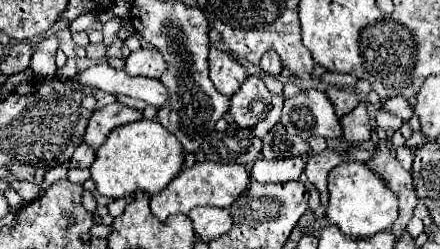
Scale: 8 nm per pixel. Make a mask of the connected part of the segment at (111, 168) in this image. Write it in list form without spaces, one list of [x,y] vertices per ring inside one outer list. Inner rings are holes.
[[[138,120],[132,124],[124,124],[114,128],[104,146],[96,150],[96,160],[90,166],[92,180],[96,190],[106,198],[124,198],[132,196],[136,190],[144,190],[148,194],[156,194],[180,172],[184,162],[182,144],[168,134],[158,120]]]

